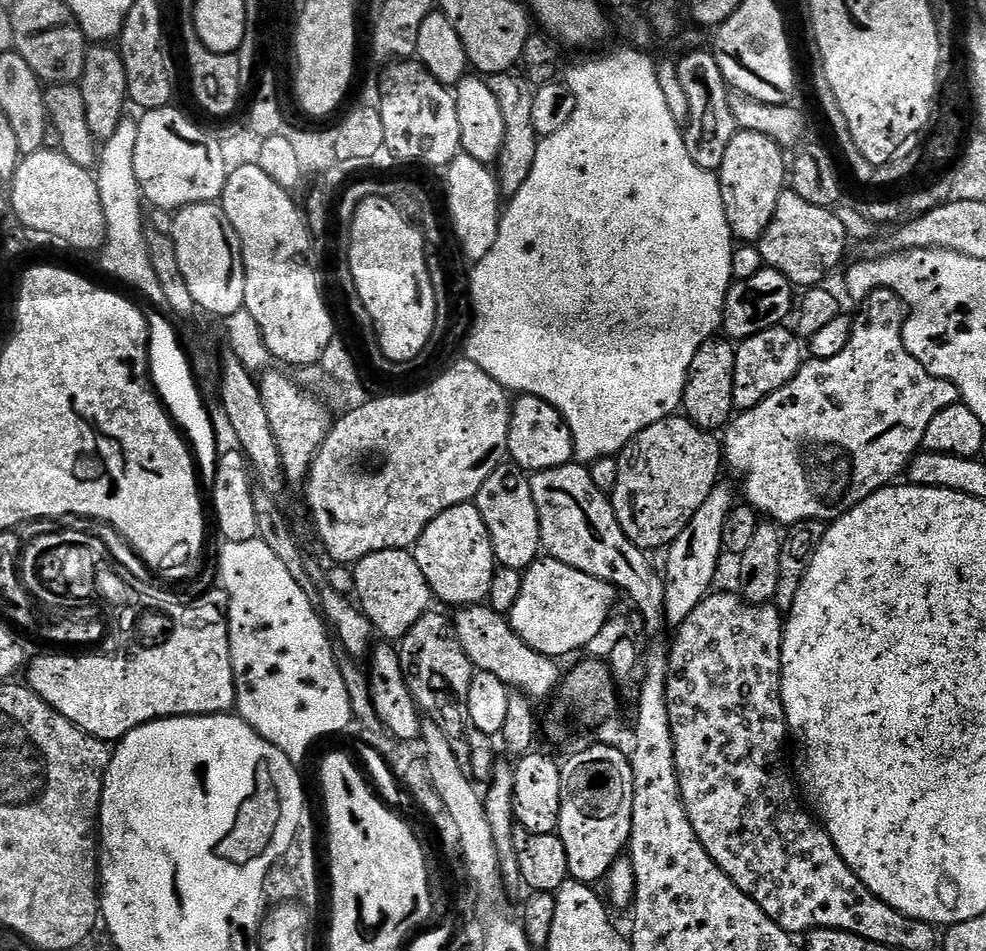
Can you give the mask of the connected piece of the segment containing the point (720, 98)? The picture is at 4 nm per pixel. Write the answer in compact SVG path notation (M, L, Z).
M711 51L692 52L680 61L675 61L674 67L678 82L682 82L682 90L686 90L688 99L688 118L684 132L688 153L698 166L702 166L702 170L716 172L726 158L726 146L730 146L730 138L738 131L734 114L729 108L730 89Z

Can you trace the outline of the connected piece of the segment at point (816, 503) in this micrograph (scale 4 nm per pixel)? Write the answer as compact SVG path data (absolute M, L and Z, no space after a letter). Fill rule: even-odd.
M879 288L877 292L869 294L868 299L863 301L860 313L855 313L852 322L852 337L842 350L842 354L836 355L829 360L813 360L801 363L796 377L786 386L774 390L761 404L751 410L744 410L739 413L729 423L722 436L722 452L726 457L726 464L733 468L740 476L748 476L748 481L744 484L744 492L748 495L748 500L760 512L765 512L769 521L780 526L791 526L801 524L804 520L818 520L821 522L831 522L837 520L839 516L849 512L854 506L858 506L866 498L870 498L879 488L887 488L897 478L895 476L905 475L906 469L911 465L913 456L921 451L926 434L926 426L942 410L946 410L951 404L960 400L960 391L956 385L948 380L940 380L936 376L930 375L914 357L910 350L906 350L904 345L904 318L906 309L900 299L890 290Z

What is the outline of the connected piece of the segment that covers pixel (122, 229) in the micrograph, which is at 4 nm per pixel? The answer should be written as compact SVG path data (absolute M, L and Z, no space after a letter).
M125 118L121 120L120 125L118 126L118 130L114 130L114 138L110 138L109 140L103 141L102 147L98 152L98 169L100 168L100 172L97 171L95 173L96 185L98 186L98 190L100 191L100 201L102 202L102 210L104 211L104 231L106 233L104 237L104 246L102 251L99 253L100 256L100 268L105 272L108 276L113 276L116 280L121 280L124 284L129 284L132 288L137 288L138 291L141 292L142 295L145 296L148 300L153 300L154 303L158 304L158 306L164 304L164 291L162 290L162 286L158 280L158 274L154 272L154 266L152 265L152 259L148 256L148 241L146 239L146 216L142 211L142 206L140 210L140 204L142 205L142 193L140 190L140 183L138 182L138 178L134 174L134 146L138 146L138 123L135 119L131 120L131 118Z

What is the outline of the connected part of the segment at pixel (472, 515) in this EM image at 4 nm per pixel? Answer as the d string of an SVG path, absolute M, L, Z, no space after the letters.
M475 503L459 504L438 514L417 538L414 555L418 570L422 570L437 601L455 606L480 606L487 601L498 563L491 536Z

